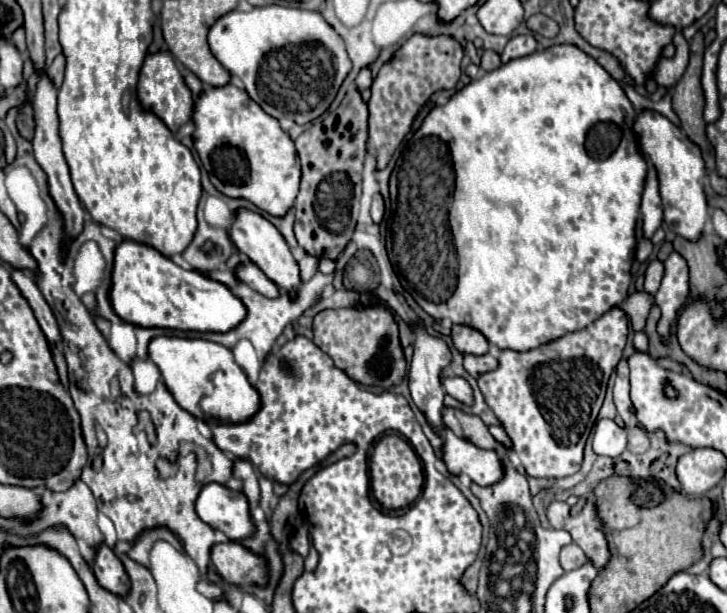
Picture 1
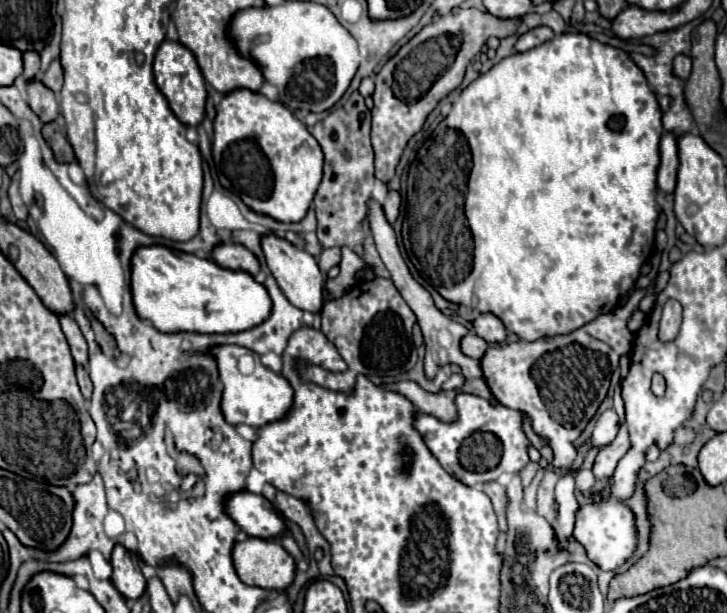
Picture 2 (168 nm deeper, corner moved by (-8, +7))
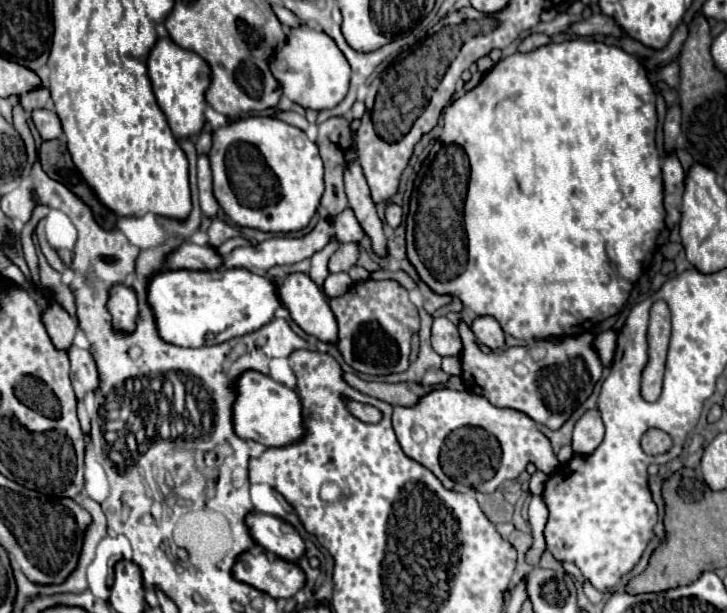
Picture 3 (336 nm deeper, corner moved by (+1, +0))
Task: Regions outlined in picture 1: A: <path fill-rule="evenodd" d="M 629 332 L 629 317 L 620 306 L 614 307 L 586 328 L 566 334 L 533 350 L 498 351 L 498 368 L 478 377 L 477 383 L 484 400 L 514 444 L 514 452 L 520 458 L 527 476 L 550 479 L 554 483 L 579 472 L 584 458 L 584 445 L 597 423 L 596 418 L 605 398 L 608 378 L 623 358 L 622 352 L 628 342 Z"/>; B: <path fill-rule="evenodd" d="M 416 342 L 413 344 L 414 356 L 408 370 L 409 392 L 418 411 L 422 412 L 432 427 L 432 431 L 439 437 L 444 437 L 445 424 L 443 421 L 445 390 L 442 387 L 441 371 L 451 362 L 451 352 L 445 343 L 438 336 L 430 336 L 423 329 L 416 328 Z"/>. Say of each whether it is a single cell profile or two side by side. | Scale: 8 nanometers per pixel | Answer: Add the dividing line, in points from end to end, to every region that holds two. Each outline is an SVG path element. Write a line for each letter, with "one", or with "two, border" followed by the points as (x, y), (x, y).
A: one
B: one

